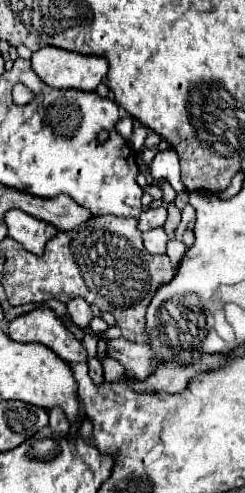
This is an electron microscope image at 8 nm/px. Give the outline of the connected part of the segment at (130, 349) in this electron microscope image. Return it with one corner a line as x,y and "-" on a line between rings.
125,338
109,340
105,354
107,358
115,358
117,362
121,362
129,378
133,378
135,382
145,380
159,366
159,362
153,362
153,352
149,350
149,344
143,340
139,344
129,342

